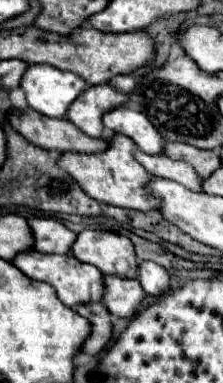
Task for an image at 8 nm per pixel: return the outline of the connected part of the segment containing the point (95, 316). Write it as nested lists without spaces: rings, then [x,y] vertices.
[[[94,302],[94,304],[80,304],[76,308],[76,312],[80,316],[88,318],[90,324],[92,324],[92,334],[84,342],[82,352],[100,354],[108,346],[108,342],[112,340],[112,320],[110,320],[108,308],[100,302]]]

